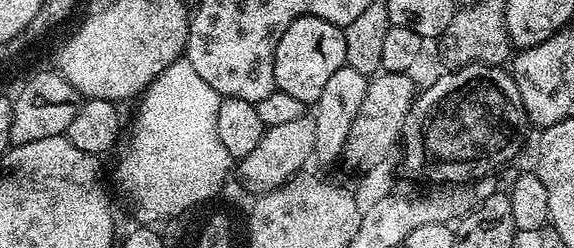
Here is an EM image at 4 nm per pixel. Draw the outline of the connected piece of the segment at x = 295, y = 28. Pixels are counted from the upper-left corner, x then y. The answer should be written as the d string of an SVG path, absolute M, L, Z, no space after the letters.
M316 16L297 18L285 30L275 51L275 85L278 91L299 98L306 106L314 105L329 78L347 64L349 36L340 25Z

